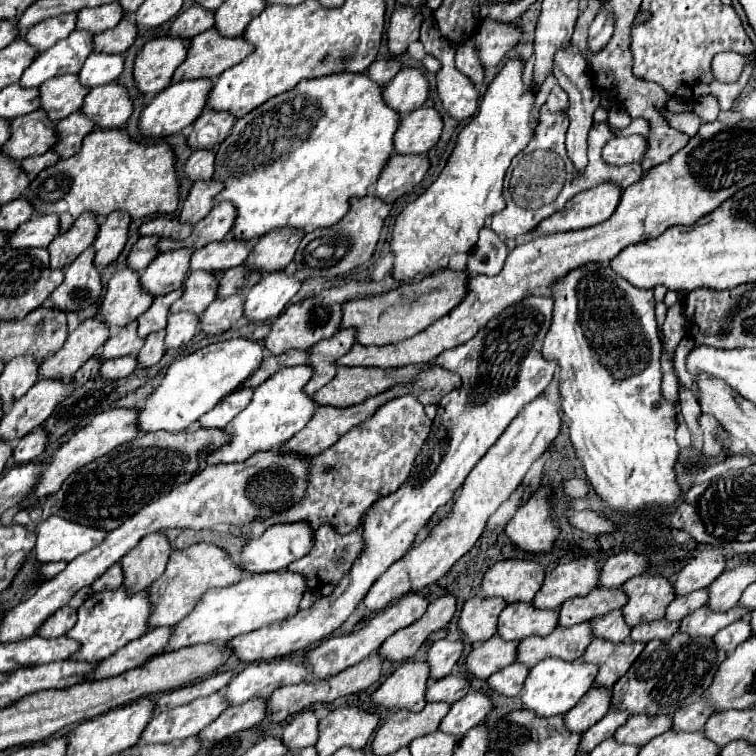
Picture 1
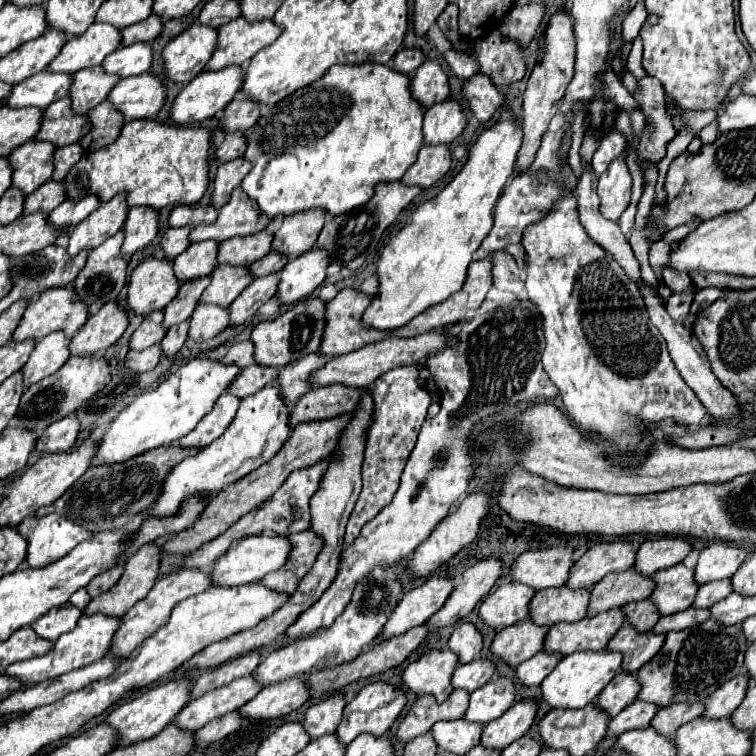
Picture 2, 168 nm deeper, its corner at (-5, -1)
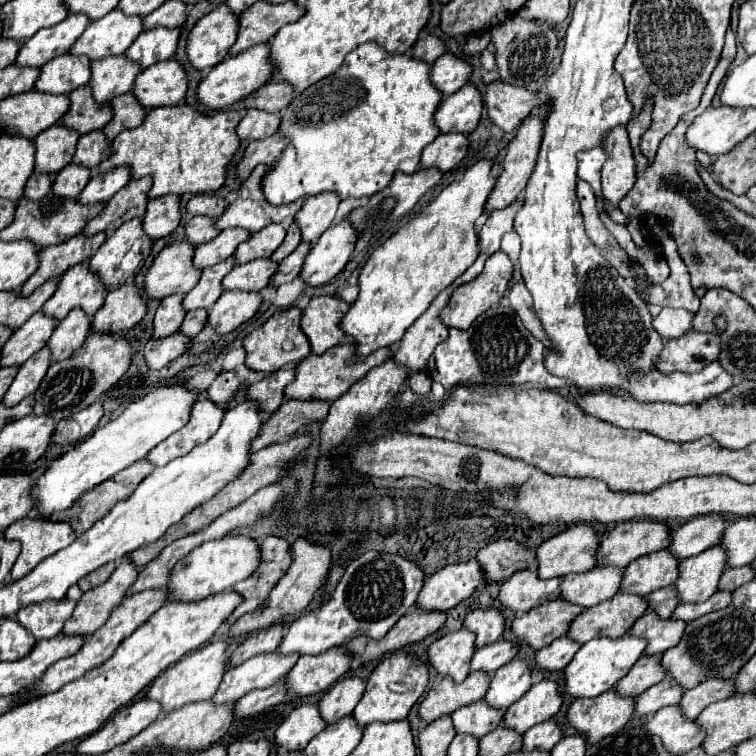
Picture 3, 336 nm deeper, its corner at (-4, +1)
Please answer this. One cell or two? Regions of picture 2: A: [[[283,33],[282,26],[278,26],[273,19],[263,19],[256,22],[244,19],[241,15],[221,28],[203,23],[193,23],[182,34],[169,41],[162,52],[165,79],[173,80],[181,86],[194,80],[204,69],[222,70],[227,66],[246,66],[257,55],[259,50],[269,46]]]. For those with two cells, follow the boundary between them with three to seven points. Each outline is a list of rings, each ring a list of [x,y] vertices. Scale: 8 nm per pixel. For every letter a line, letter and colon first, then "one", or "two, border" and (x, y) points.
A: two, border (218, 28), (216, 47), (205, 65), (206, 68)

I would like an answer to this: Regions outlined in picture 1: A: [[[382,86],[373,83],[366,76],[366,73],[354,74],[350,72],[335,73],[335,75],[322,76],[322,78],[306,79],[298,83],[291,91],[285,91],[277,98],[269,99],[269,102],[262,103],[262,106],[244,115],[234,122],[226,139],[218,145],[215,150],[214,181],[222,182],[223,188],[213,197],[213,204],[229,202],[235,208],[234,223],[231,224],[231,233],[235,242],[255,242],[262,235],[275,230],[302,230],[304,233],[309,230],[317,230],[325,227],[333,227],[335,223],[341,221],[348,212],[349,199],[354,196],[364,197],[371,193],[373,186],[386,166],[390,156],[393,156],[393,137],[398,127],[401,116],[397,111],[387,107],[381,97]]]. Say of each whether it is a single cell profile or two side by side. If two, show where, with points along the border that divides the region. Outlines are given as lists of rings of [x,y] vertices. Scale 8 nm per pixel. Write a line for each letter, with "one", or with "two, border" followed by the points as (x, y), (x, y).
A: one

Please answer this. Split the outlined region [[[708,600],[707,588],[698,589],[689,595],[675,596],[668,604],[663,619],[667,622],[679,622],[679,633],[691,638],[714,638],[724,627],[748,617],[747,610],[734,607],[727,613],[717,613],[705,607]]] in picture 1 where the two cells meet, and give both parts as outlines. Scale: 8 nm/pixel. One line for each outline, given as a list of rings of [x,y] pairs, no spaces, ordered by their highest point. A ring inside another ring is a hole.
[[[707,588],[698,589],[689,595],[675,596],[673,602],[668,604],[663,619],[667,622],[679,622],[700,607],[705,606],[708,600]]]
[[[702,606],[679,621],[678,632],[688,634],[691,638],[714,638],[718,631],[745,617],[748,617],[747,610],[739,607],[734,607],[727,613],[717,613]]]

